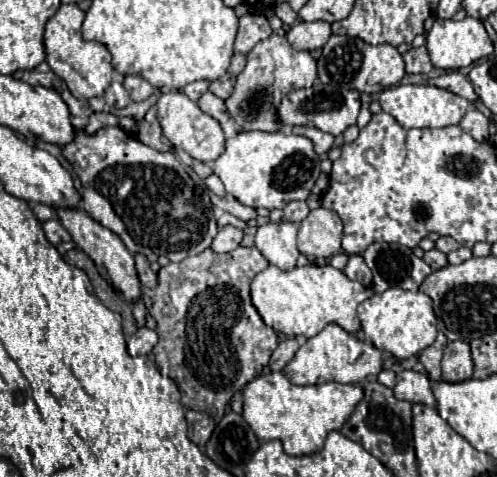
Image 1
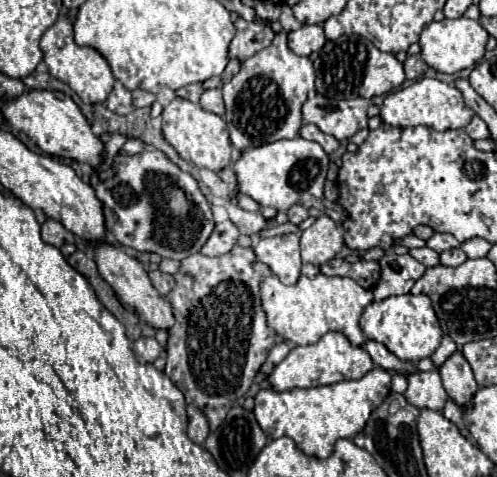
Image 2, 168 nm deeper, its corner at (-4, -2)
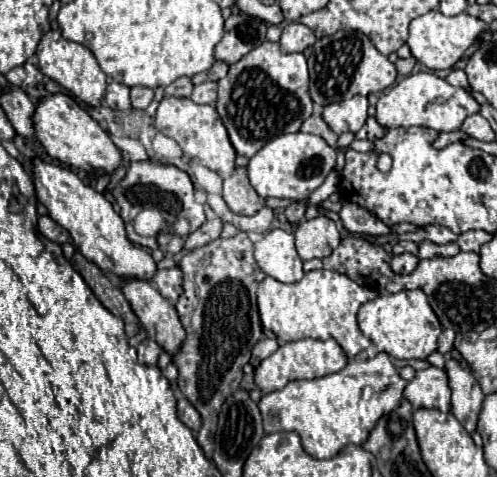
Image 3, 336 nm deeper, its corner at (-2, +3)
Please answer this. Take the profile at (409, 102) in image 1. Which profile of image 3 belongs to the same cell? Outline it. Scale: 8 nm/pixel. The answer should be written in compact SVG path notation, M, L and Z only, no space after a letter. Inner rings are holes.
M414 73L382 93L376 103L376 121L386 129L422 125L440 133L460 129L462 121L478 109L480 105L462 87L452 87L446 79L440 79L434 73Z

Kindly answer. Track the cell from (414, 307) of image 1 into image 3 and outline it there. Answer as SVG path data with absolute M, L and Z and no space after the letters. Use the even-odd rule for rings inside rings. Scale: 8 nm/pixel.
M422 289L378 295L374 301L368 301L360 307L358 325L378 351L396 359L426 359L432 351L436 351L436 341L442 333L442 325L428 305Z

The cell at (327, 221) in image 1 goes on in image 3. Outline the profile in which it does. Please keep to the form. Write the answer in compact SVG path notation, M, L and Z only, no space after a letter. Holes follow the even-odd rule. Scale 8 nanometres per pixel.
M328 217L304 221L296 229L296 251L302 261L324 259L340 245L340 231Z

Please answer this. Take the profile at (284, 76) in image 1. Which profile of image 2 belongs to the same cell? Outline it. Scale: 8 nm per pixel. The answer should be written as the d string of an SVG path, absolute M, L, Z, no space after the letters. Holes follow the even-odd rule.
M284 30L276 34L270 48L264 48L252 58L244 60L240 72L230 82L224 84L224 104L226 104L224 120L228 124L232 146L244 152L248 146L264 146L268 142L276 142L282 138L296 138L302 126L302 104L306 102L308 92L315 90L315 80L312 60L306 56L298 56L288 48Z

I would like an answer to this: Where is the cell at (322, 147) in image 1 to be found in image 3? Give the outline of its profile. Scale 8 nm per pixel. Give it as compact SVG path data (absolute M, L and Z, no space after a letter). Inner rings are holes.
M318 113L310 115L304 123L302 123L302 129L304 133L314 133L314 135L320 135L330 147L336 147L336 141L338 141L338 135L322 121L322 117Z

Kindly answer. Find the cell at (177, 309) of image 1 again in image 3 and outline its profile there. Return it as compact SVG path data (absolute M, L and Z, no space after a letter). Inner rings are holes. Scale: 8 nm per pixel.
M246 233L188 251L178 267L182 269L184 283L176 309L186 329L186 339L172 357L172 363L178 367L178 389L202 415L202 429L196 441L206 455L212 455L212 437L220 407L226 397L240 389L242 367L250 361L250 353L262 337L256 289L266 273L258 267L254 245Z

